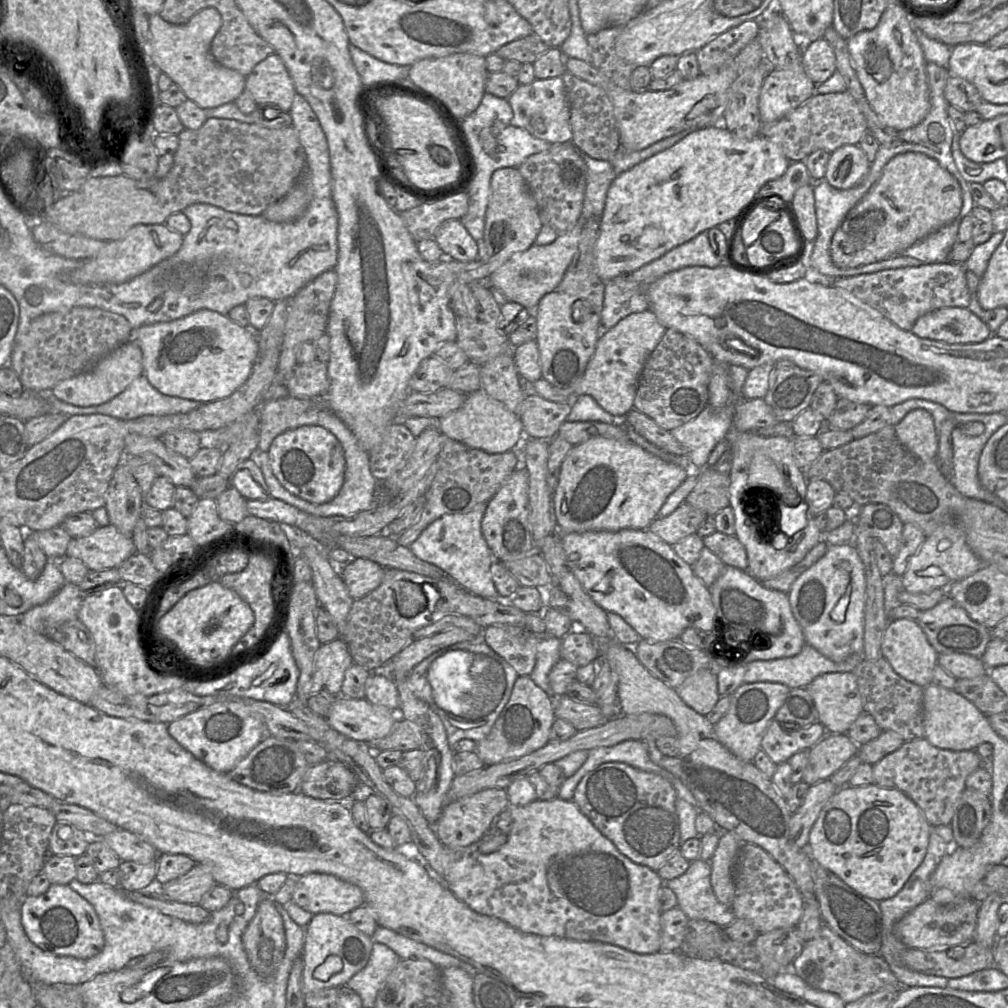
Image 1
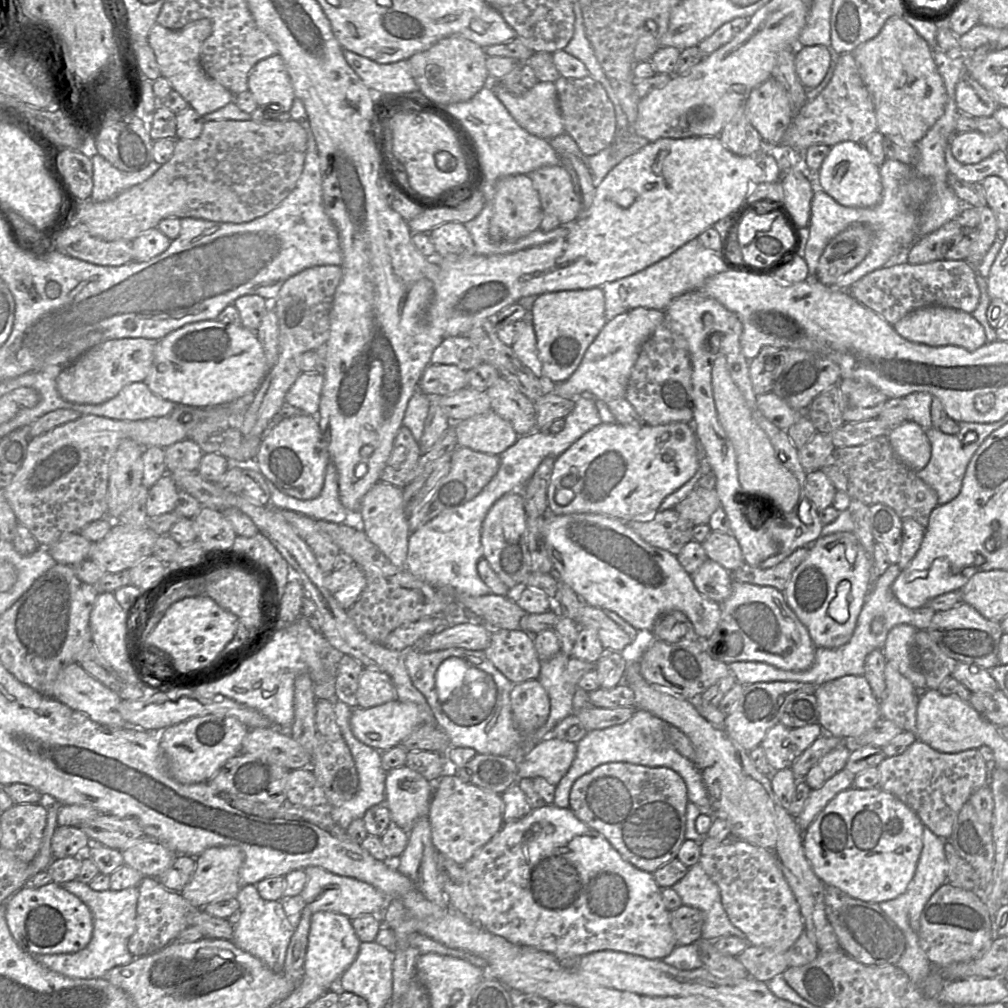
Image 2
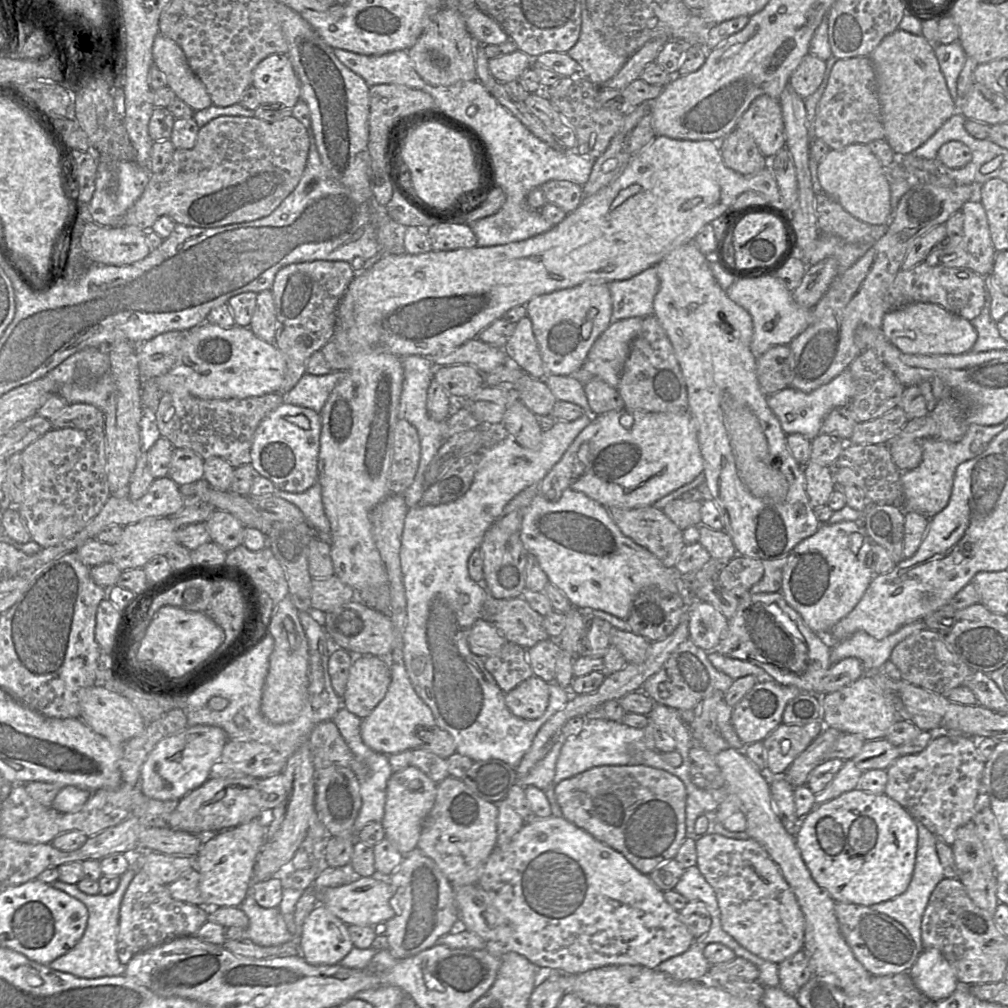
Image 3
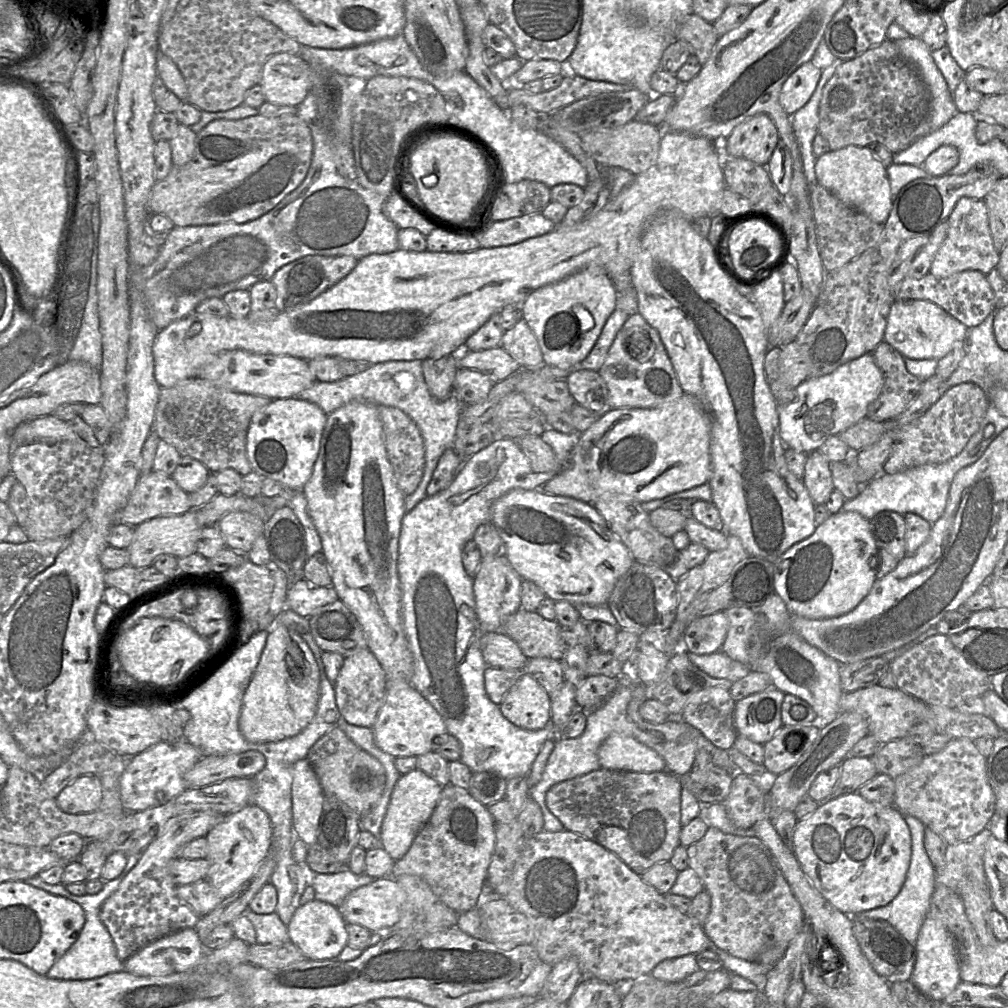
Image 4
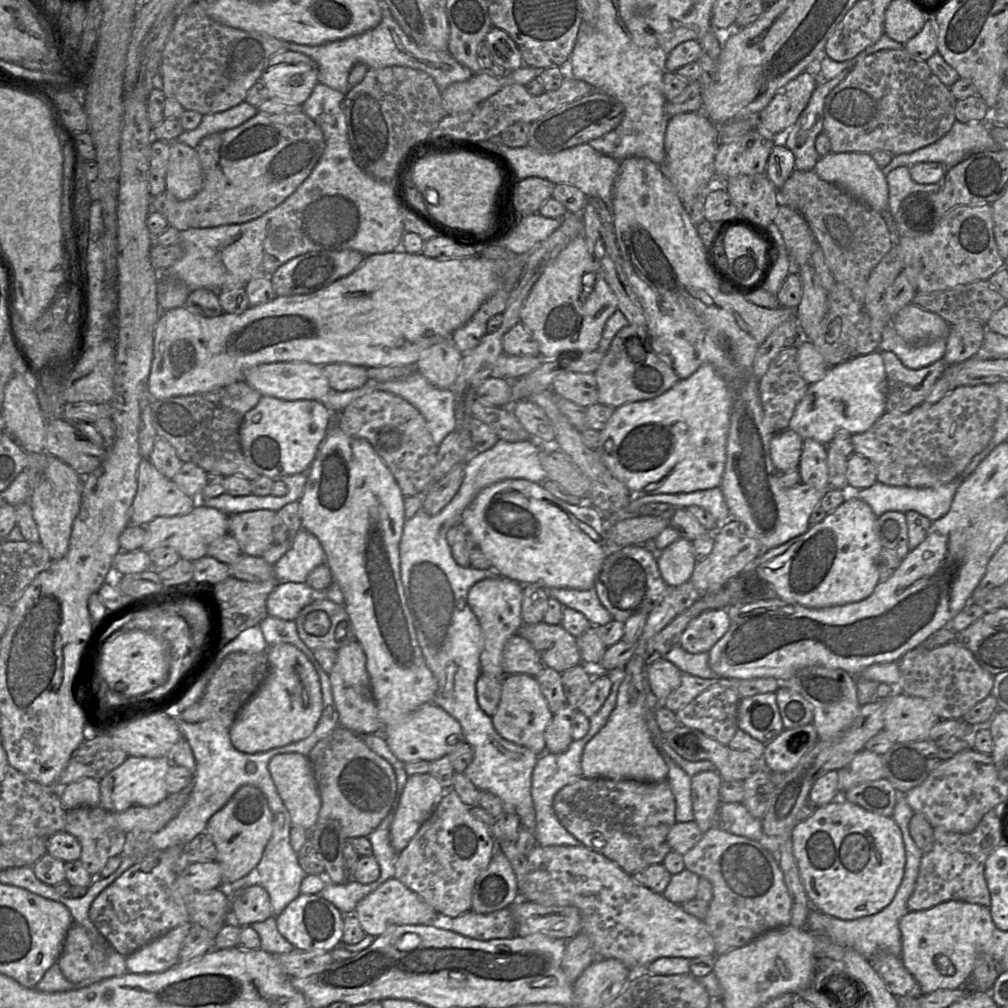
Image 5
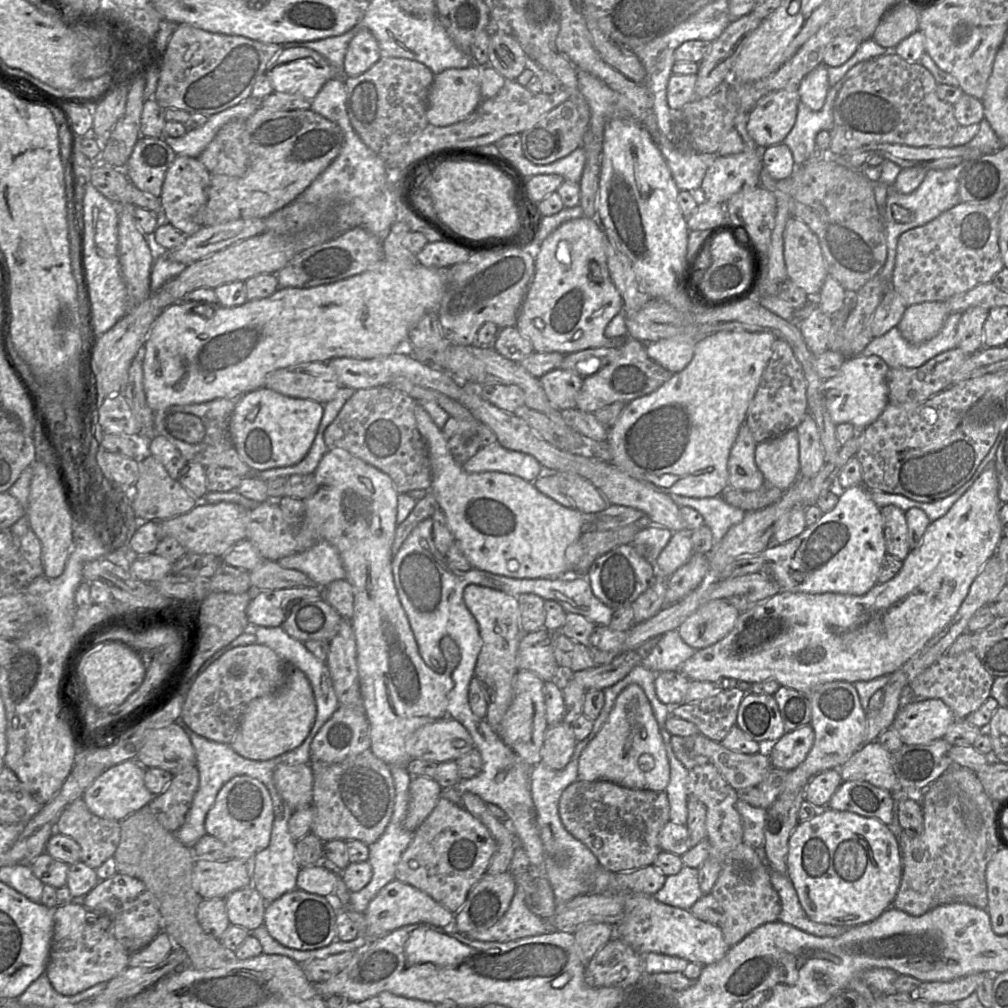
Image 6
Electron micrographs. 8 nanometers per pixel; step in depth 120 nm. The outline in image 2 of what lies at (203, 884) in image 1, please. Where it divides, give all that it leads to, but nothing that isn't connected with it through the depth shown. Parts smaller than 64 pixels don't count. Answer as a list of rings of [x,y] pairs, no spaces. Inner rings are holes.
[[[238,846],[211,847],[197,857],[196,868],[190,881],[180,894],[194,907],[203,908],[211,902],[236,898],[241,889],[239,872],[244,861],[244,852]]]

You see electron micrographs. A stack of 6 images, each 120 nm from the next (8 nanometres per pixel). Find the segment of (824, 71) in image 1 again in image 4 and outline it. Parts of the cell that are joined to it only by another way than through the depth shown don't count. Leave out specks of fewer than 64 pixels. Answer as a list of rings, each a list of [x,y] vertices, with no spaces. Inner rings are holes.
[[[809,61],[799,66],[784,82],[779,102],[789,116],[809,101],[819,82],[821,72],[821,69]]]

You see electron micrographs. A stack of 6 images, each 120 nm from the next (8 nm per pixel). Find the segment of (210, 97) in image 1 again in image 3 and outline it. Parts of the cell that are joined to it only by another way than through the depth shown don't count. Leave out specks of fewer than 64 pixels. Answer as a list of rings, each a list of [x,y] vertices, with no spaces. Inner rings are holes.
[[[160,32],[152,46],[153,64],[165,75],[167,86],[176,97],[194,111],[212,105],[211,98],[201,80],[189,67],[180,46]]]

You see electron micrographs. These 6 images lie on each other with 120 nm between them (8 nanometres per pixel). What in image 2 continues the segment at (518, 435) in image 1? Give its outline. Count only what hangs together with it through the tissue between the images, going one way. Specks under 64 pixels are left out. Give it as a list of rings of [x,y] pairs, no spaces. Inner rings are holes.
[[[492,410],[451,422],[456,430],[458,446],[491,455],[500,455],[519,437],[513,426]]]

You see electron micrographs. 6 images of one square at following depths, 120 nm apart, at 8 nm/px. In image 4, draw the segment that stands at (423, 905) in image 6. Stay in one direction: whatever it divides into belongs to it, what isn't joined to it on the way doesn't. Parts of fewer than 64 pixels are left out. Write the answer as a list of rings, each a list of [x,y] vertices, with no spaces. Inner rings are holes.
[[[382,877],[352,891],[338,909],[346,923],[380,932],[398,923],[405,901],[402,886],[394,878]]]

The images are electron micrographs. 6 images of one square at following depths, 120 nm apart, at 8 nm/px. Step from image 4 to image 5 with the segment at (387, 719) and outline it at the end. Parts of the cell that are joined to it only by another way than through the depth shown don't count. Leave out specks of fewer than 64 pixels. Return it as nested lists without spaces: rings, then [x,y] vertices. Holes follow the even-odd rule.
[[[433,702],[423,704],[397,725],[384,727],[382,735],[392,753],[403,763],[416,760],[432,762],[467,743],[459,722]]]

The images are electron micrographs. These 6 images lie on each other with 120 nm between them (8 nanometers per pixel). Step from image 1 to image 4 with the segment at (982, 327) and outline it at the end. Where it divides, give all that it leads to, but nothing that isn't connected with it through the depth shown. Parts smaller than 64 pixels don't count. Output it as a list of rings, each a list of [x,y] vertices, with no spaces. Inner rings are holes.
[[[900,300],[891,307],[884,332],[884,341],[904,358],[923,360],[940,359],[955,345],[966,342],[969,328],[952,317],[937,304],[927,300]]]

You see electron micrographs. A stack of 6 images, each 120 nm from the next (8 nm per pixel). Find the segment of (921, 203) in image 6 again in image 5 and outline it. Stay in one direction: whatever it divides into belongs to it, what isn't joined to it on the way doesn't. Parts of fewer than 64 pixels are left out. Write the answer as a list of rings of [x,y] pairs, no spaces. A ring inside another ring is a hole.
[[[899,166],[886,176],[889,188],[888,210],[892,218],[897,214],[901,203],[911,194],[917,192],[935,193],[941,187],[940,183],[919,184],[912,180],[910,168]]]

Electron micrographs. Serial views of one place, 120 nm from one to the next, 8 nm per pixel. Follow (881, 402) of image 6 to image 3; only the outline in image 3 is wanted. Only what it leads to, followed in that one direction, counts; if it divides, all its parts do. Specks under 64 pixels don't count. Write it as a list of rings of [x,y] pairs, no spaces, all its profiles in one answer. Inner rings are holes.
[[[847,368],[827,384],[809,393],[789,386],[775,394],[767,395],[767,404],[778,418],[785,434],[800,433],[812,441],[821,433],[822,423],[832,409],[838,406],[848,406],[854,394],[854,388],[853,377]]]

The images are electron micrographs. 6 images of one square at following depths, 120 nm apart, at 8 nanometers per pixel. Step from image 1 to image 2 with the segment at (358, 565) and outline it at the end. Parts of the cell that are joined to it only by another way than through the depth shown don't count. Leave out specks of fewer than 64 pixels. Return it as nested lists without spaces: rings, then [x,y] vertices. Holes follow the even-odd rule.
[[[353,563],[326,574],[325,587],[332,593],[342,608],[349,610],[359,599],[366,586],[364,572],[356,563]]]

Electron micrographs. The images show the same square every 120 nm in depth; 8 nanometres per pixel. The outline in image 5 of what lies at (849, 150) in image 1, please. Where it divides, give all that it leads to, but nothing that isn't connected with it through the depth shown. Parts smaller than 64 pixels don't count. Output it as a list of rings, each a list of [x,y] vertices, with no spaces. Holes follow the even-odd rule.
[[[830,151],[827,155],[819,158],[814,170],[821,179],[840,186],[875,211],[881,213],[887,209],[889,188],[886,175],[870,153],[833,153]]]

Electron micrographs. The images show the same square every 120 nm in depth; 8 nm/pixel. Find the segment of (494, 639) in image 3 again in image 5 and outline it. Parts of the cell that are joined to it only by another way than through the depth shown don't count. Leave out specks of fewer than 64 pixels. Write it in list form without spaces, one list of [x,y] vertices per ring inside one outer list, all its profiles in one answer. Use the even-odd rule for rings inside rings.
[[[515,634],[507,641],[502,660],[505,675],[527,674],[536,677],[544,666],[539,653],[524,637]]]

